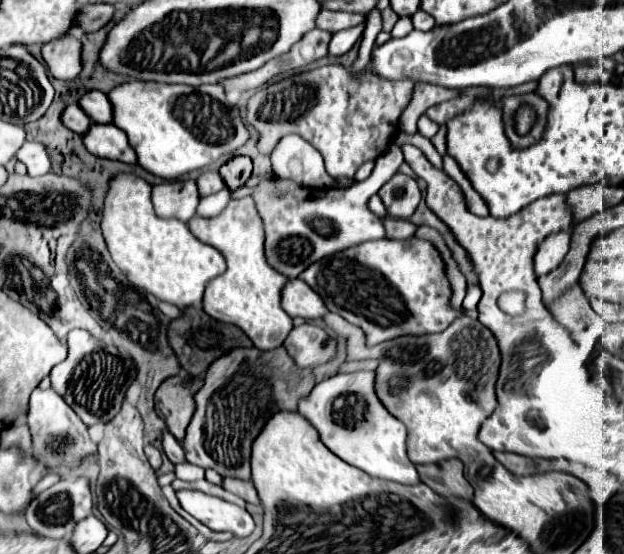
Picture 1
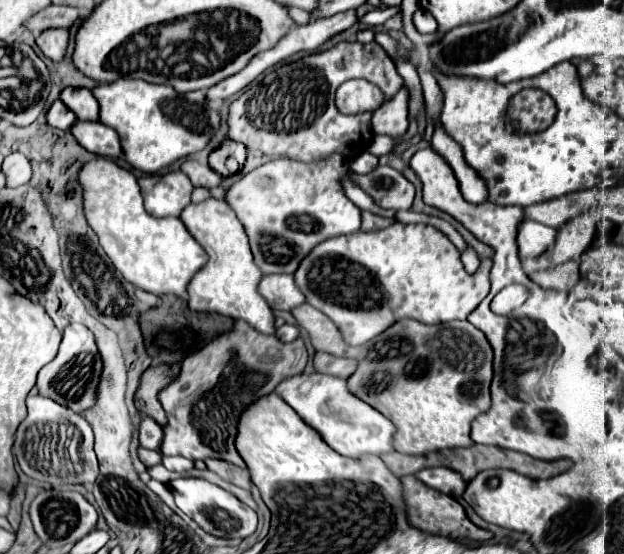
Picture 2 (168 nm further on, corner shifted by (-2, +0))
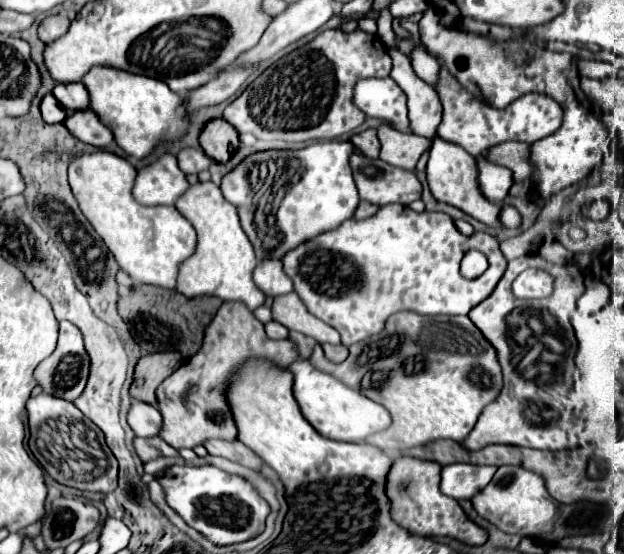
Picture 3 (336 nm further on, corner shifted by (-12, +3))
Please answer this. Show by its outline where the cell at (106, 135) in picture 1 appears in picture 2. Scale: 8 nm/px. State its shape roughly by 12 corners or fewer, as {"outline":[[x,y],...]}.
{"outline":[[76,121],[70,133],[94,155],[122,155],[116,131]]}

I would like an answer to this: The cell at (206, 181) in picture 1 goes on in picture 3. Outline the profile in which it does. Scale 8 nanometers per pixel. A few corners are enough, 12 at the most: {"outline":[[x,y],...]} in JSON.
{"outline":[[186,148],[178,154],[184,174],[208,170],[212,160],[204,150]]}

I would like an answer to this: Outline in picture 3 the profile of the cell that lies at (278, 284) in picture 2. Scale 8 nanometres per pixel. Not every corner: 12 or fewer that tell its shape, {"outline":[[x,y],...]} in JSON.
{"outline":[[262,260],[254,282],[266,296],[294,292],[280,260]]}

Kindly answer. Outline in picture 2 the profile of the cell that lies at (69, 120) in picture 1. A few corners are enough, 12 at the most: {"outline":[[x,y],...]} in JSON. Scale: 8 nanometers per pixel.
{"outline":[[58,99],[50,105],[46,121],[56,129],[70,129],[76,115]]}

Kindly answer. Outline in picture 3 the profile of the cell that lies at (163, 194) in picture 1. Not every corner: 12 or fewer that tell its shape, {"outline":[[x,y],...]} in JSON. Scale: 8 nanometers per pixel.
{"outline":[[176,156],[138,170],[134,198],[174,206],[190,188]]}

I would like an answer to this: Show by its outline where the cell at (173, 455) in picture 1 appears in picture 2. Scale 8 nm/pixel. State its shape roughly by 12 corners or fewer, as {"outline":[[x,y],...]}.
{"outline":[[142,415],[140,445],[158,449],[162,427]]}

